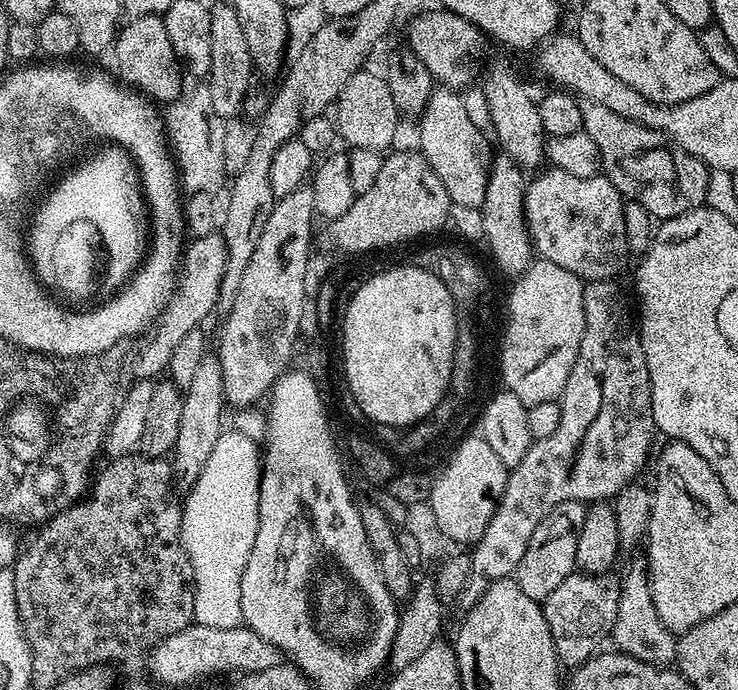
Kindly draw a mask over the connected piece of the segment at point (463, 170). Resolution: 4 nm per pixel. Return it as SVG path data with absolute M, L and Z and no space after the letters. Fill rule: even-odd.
M443 86L433 91L424 113L418 117L418 148L423 152L434 174L442 178L442 186L446 186L446 194L452 204L480 208L486 198L488 172L492 168L494 148L490 140L488 145L488 140L480 133L479 126L472 121L472 116L460 96L463 95L459 91Z

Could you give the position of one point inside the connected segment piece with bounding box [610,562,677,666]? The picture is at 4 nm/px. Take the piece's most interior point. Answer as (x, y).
(638, 632)

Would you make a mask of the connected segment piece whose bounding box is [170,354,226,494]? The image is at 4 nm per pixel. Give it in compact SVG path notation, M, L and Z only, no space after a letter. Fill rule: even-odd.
M205 354L198 366L195 377L188 388L183 389L182 416L178 429L177 444L170 453L172 465L172 483L175 491L187 494L198 482L199 475L214 451L214 442L218 442L224 424L224 387L222 386L222 366L215 355Z

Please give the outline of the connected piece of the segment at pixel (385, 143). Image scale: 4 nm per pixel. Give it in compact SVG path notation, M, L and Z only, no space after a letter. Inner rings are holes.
M361 70L355 72L342 86L340 96L334 105L334 119L336 130L341 141L348 143L349 149L365 148L383 153L391 149L396 140L396 131L400 128L402 117L394 106L394 97L390 94L390 86L383 75L376 72ZM388 148L388 149L384 149Z

